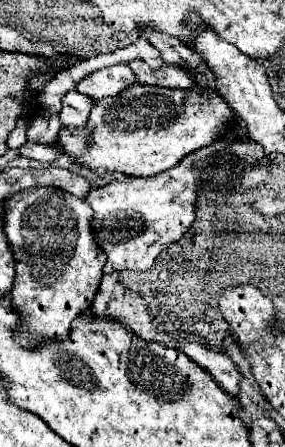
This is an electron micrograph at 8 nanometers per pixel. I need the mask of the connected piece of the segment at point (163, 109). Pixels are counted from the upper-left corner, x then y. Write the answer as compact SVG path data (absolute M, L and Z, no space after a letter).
M132 85L130 89L122 91L118 97L106 97L94 105L90 113L90 121L84 131L78 129L62 129L58 135L58 141L62 149L76 157L76 161L84 167L90 167L98 173L126 173L136 177L150 177L156 173L162 173L176 163L180 163L182 157L194 153L200 147L210 145L212 141L220 139L226 129L234 127L234 115L232 109L222 101L222 95L214 89L158 89L156 85Z

